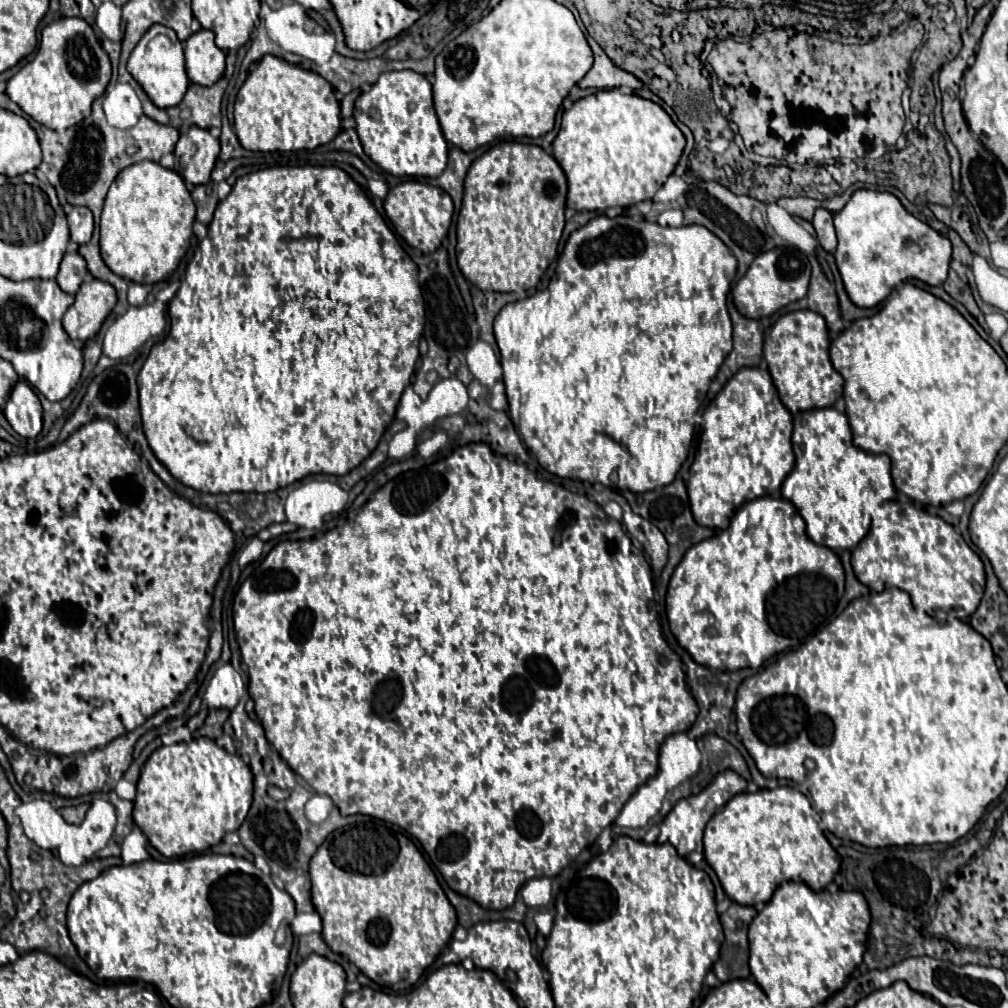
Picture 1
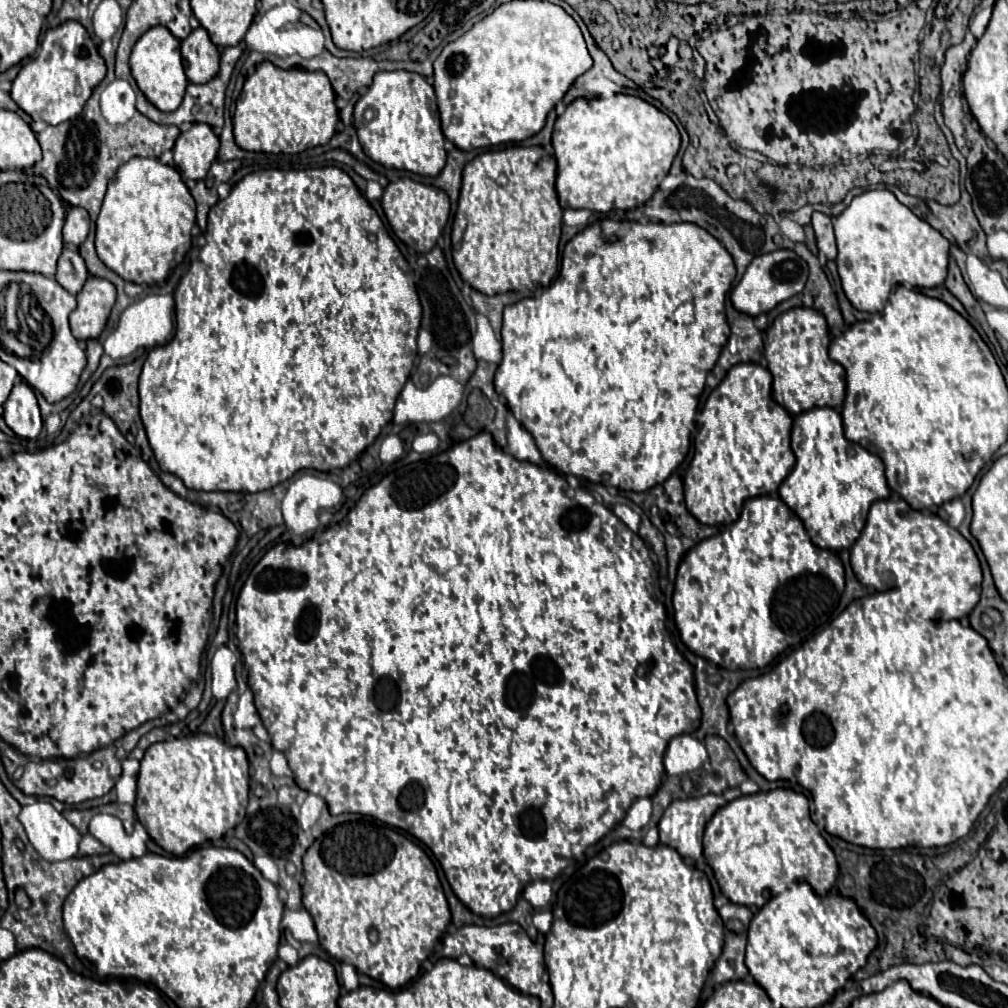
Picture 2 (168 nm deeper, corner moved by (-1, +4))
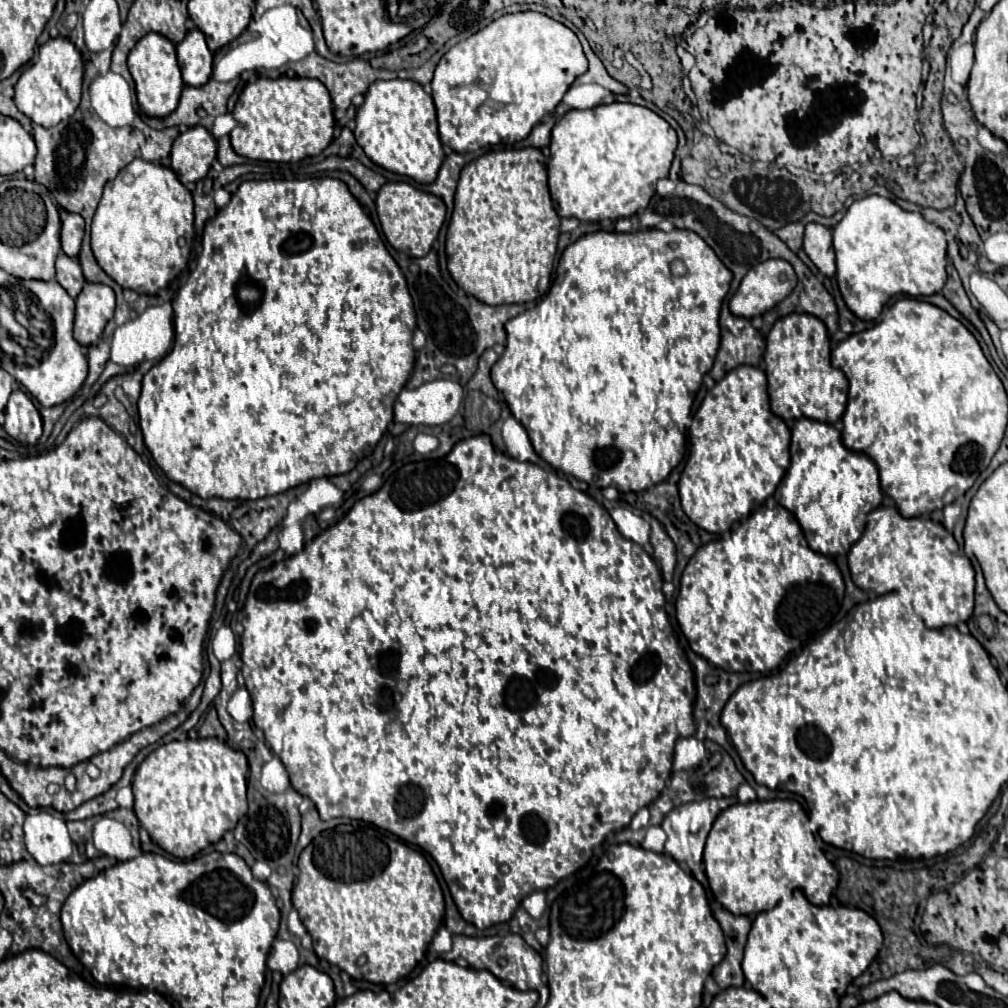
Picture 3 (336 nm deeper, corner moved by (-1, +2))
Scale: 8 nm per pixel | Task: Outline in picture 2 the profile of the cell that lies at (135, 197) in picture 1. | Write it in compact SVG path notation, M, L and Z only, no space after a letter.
M131 158L127 164L119 166L117 174L107 186L107 194L97 218L95 248L101 262L119 274L123 280L135 284L157 284L163 282L169 272L183 262L191 246L191 228L196 221L196 203L183 184L179 172L173 166L161 164L157 158Z

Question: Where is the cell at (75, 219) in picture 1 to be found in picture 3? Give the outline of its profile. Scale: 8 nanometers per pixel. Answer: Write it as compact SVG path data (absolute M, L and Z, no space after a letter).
M61 210L61 246L63 252L71 258L75 258L79 254L81 248L81 240L83 240L83 228L85 228L85 220L79 214L71 214Z

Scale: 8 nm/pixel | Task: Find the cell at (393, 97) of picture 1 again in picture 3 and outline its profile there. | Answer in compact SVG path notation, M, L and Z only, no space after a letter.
M377 80L365 92L365 102L357 108L355 138L363 152L381 168L409 176L419 184L437 178L445 152L439 140L433 98L413 80Z

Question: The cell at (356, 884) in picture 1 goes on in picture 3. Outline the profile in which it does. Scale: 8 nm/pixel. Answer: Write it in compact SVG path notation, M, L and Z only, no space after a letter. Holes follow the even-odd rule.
M337 818L335 822L339 822L335 828L321 832L301 852L301 872L293 888L293 906L297 908L307 932L313 936L313 950L319 958L339 966L355 980L395 984L411 974L411 970L423 960L427 946L443 924L445 902L441 886L427 860L387 830L351 818ZM361 956L367 958L363 966L357 964Z

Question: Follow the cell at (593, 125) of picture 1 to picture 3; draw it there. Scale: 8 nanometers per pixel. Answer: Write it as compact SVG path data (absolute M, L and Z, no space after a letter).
M629 102L601 104L591 110L569 110L551 132L551 156L547 162L549 170L549 190L553 206L559 216L573 216L581 222L599 222L603 218L619 220L623 216L633 216L645 210L651 196L655 194L655 184L667 178L673 154L677 148L675 130L653 110Z

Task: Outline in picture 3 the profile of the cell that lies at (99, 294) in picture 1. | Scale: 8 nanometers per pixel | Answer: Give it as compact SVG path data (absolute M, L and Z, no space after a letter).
M87 282L75 302L75 340L81 346L91 346L101 338L105 324L113 318L115 292L109 286Z

